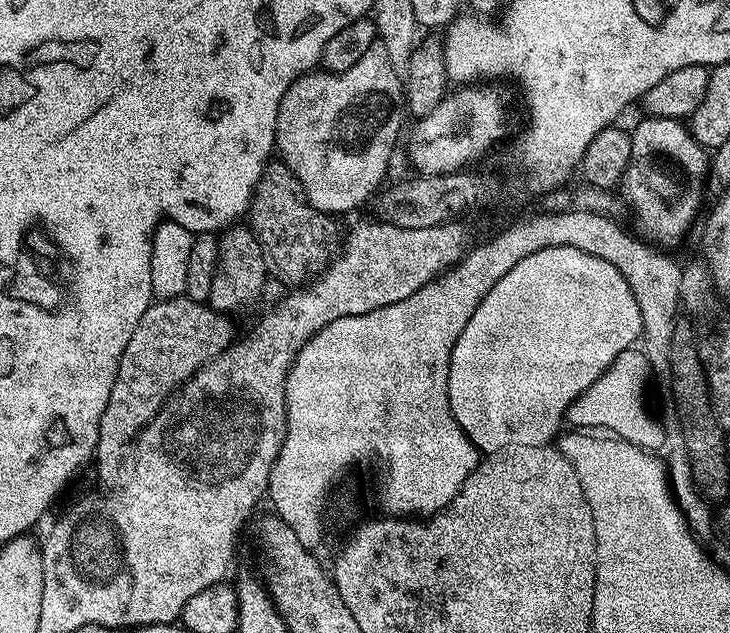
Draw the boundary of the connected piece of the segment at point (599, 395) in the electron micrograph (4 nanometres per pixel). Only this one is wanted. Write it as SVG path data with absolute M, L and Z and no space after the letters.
M632 347L618 356L611 367L604 372L602 378L590 388L583 392L574 403L568 408L567 421L576 430L603 430L619 439L630 442L634 446L643 448L645 452L653 454L659 453L660 447L664 444L664 432L666 428L659 419L652 417L650 409L644 405L644 395L648 392L648 378L653 375L653 369L648 361L648 357L639 347Z

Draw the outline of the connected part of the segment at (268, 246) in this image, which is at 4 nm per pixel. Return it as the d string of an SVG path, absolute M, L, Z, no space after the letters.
M270 176L263 177L260 181L248 211L248 225L262 249L269 275L286 284L288 288L301 287L331 263L339 245L335 220L337 219L331 213L324 213L298 196L296 198L282 181Z

